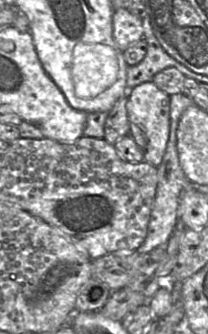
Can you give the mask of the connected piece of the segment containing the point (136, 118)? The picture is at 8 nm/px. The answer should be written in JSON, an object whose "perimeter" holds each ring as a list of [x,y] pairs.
{"perimeter":[[[144,82],[127,93],[129,135],[143,153],[143,161],[158,167],[163,159],[170,134],[170,95],[159,89],[154,82]]]}

